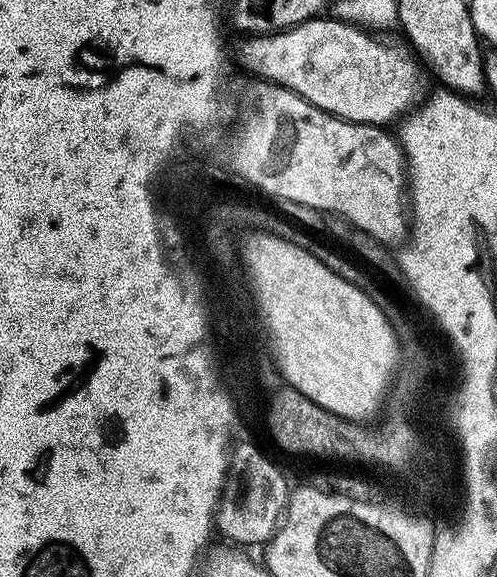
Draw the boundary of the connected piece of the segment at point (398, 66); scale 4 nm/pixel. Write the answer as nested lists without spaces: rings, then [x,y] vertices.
[[[317,18],[292,28],[273,31],[271,34],[252,34],[240,44],[240,60],[253,72],[253,77],[264,82],[289,88],[294,94],[306,98],[331,116],[349,120],[355,124],[388,126],[391,120],[399,121],[417,106],[424,103],[430,87],[424,81],[425,69],[421,61],[403,43],[391,44],[379,40],[379,35],[365,30],[347,20]]]

